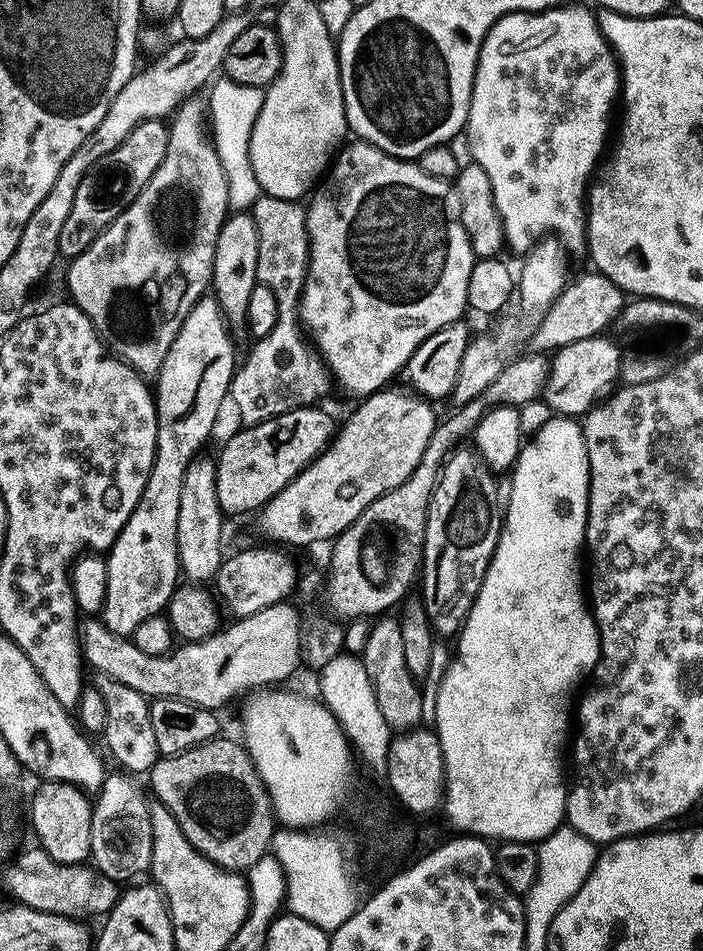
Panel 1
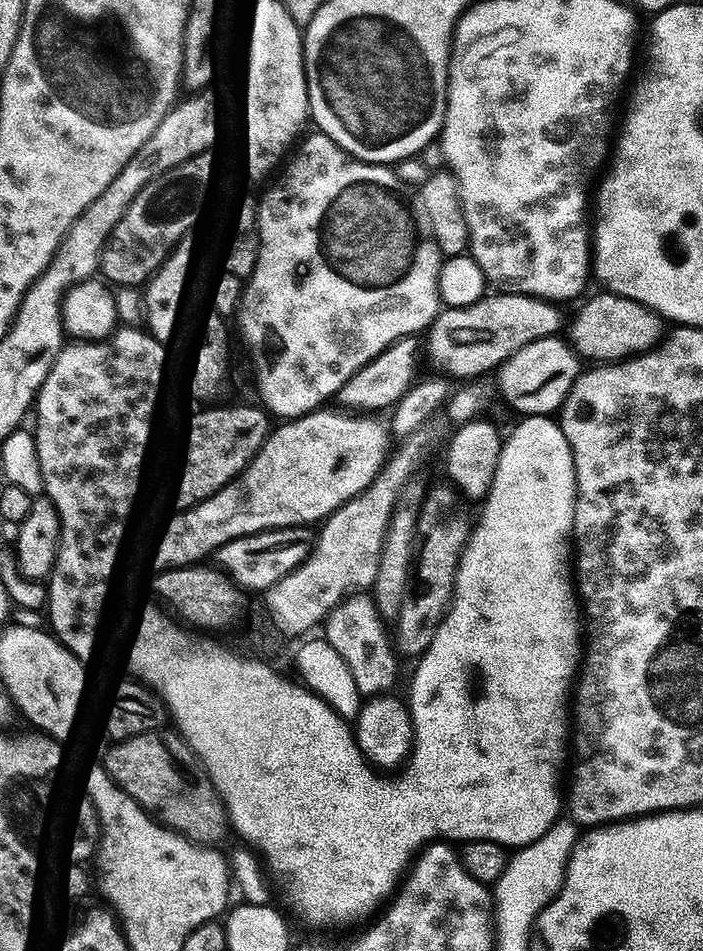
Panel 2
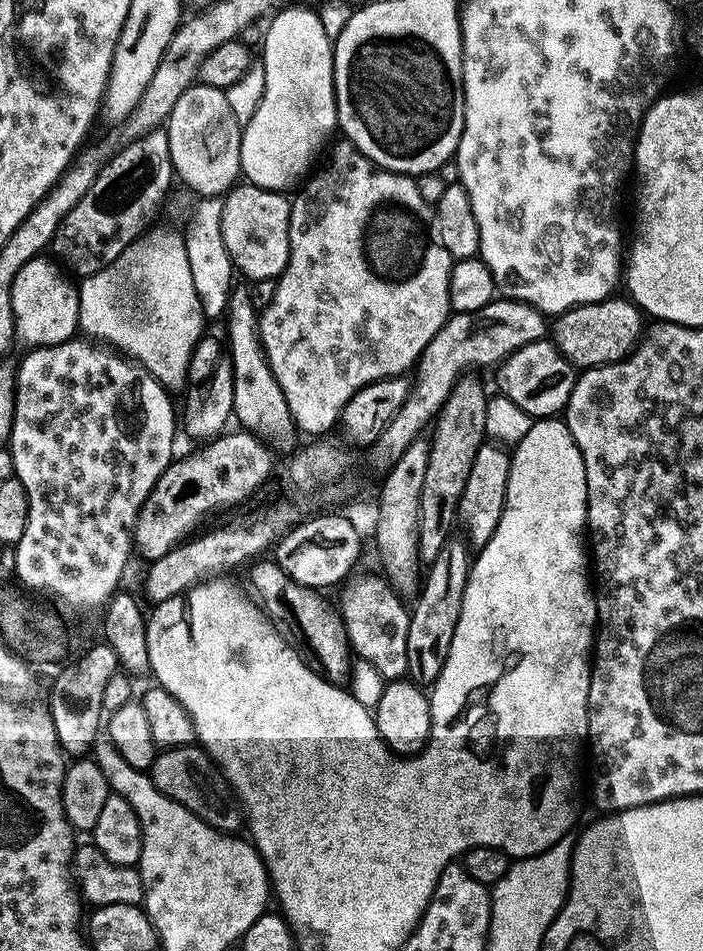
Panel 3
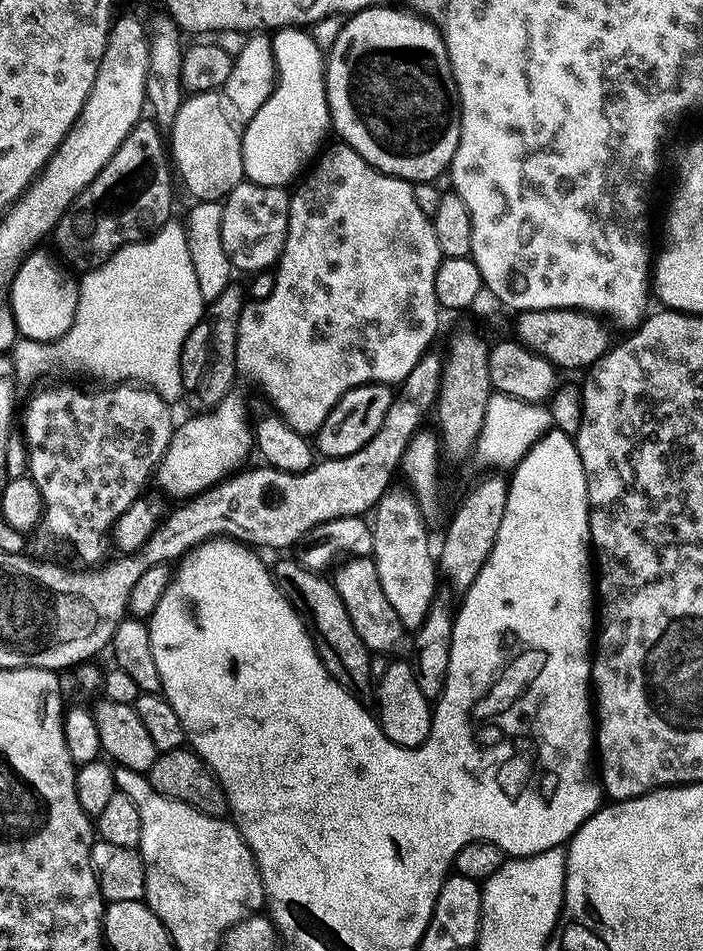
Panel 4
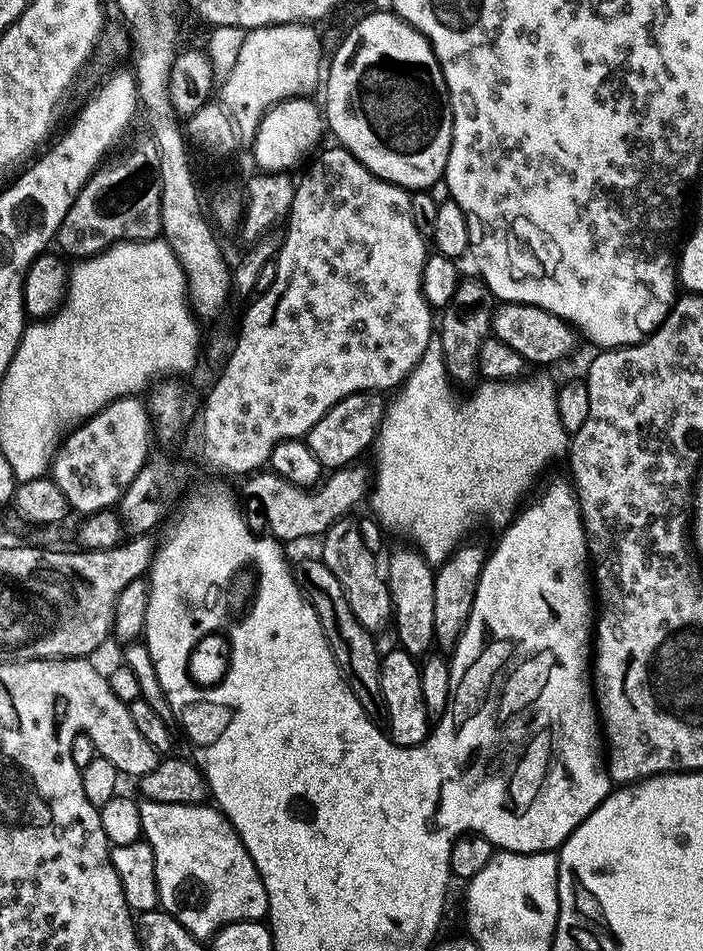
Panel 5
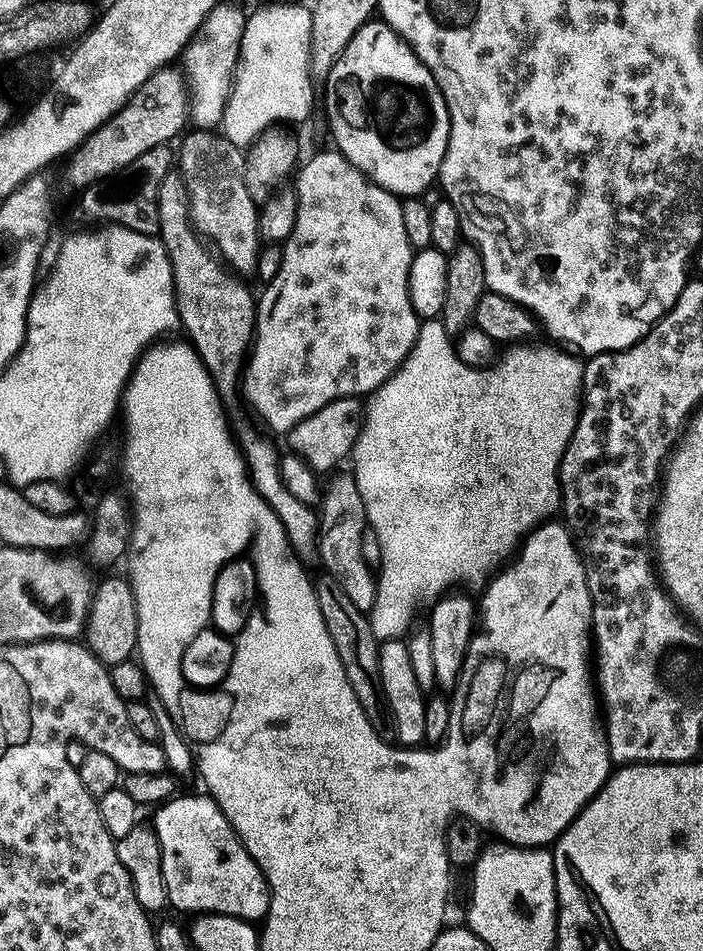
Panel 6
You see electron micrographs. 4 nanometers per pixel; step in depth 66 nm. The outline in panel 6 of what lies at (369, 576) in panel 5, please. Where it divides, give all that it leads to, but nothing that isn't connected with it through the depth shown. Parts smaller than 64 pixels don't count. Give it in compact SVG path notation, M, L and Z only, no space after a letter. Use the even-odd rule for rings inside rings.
M336 474L327 481L326 491L322 496L321 535L318 556L327 570L325 572L343 593L346 594L358 610L371 613L377 602L377 577L373 576L373 567L365 558L365 534L369 529L366 502L362 502L362 490L358 490L355 475Z

